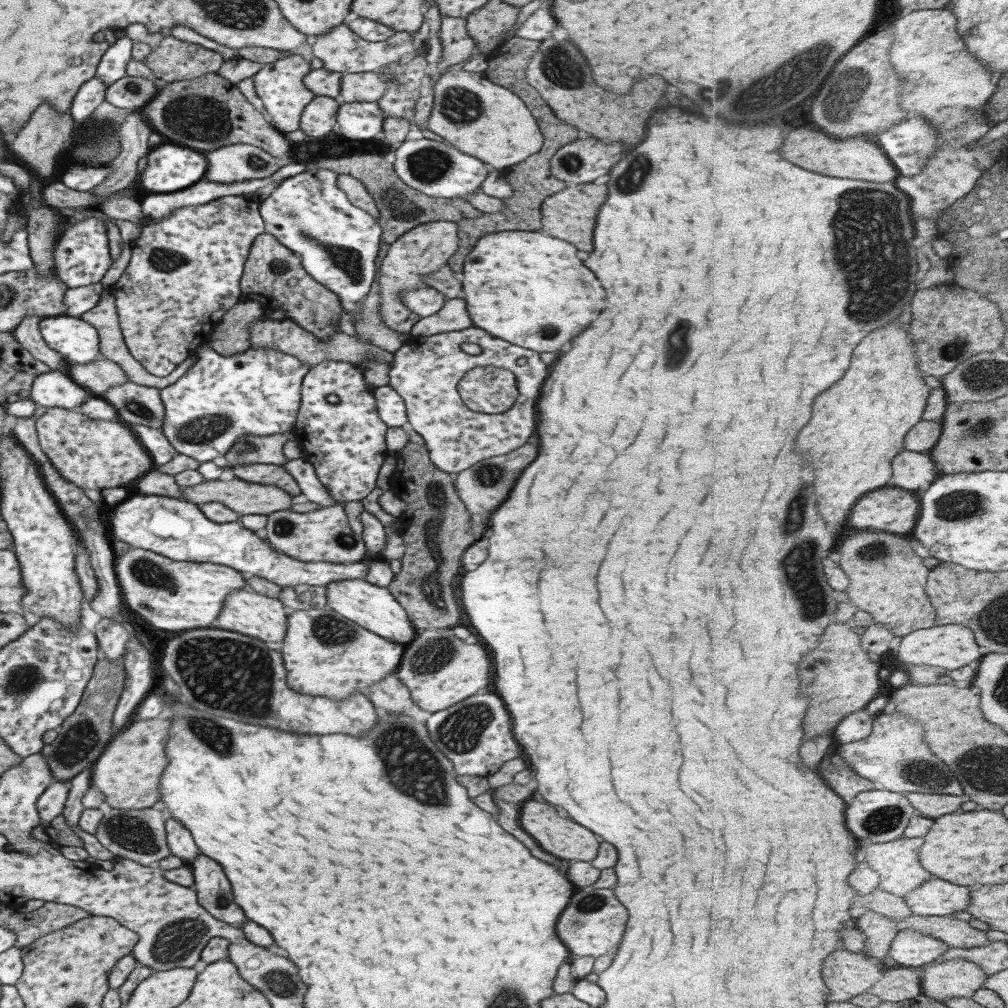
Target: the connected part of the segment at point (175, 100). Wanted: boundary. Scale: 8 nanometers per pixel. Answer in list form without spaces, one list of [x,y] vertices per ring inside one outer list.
[[[216,73],[169,83],[159,95],[141,108],[141,113],[148,119],[153,132],[166,136],[170,142],[198,152],[246,144],[271,153],[274,158],[286,158],[295,148],[284,134],[264,119],[236,85]]]

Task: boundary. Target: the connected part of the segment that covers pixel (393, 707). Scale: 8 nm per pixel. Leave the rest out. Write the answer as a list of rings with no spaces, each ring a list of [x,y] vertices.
[[[395,672],[379,680],[370,687],[368,698],[374,707],[380,706],[386,712],[405,714],[409,708],[414,708],[415,702],[411,699],[408,688],[401,682]]]

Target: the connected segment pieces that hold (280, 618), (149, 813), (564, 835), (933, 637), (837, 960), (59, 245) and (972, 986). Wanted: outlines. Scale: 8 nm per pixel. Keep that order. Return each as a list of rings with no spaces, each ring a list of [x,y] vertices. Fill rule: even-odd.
[[[249,588],[235,590],[230,596],[227,596],[225,606],[222,607],[218,616],[219,618],[213,623],[214,628],[242,633],[264,642],[280,642],[287,633],[287,615],[284,612],[282,601],[268,598]]]
[[[105,808],[104,818],[100,821],[94,836],[119,860],[135,860],[142,866],[156,864],[160,859],[172,855],[166,844],[165,820],[158,810],[120,810]]]
[[[530,798],[522,804],[520,824],[532,838],[538,840],[538,844],[546,852],[550,852],[550,854],[554,854],[560,859],[584,862],[594,860],[596,852],[598,852],[598,846],[600,846],[596,836],[590,830],[586,830],[584,826],[580,826],[580,824],[568,820],[568,818],[562,818],[558,812],[560,810],[552,808],[550,803],[540,803]]]
[[[960,624],[918,630],[910,636],[903,637],[904,642],[900,646],[900,658],[904,660],[904,664],[941,666],[948,668],[948,670],[964,668],[984,657],[980,642],[977,640],[977,634],[974,632],[968,626],[960,626]]]
[[[840,948],[825,962],[826,986],[832,989],[828,1002],[848,1002],[871,992],[886,976],[886,965],[864,952]]]
[[[93,217],[83,221],[69,220],[63,226],[52,254],[55,264],[54,272],[69,288],[100,283],[107,270],[113,265],[106,229],[107,224],[103,220]]]
[[[965,958],[947,960],[925,970],[922,994],[942,1002],[961,996],[972,998],[988,980],[986,969],[977,962]]]

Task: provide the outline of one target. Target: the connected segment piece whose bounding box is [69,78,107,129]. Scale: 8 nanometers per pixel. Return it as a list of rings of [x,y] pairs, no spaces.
[[[88,80],[84,86],[78,90],[69,110],[70,116],[75,122],[75,128],[82,126],[86,120],[90,119],[92,113],[105,100],[106,84],[102,80]]]

